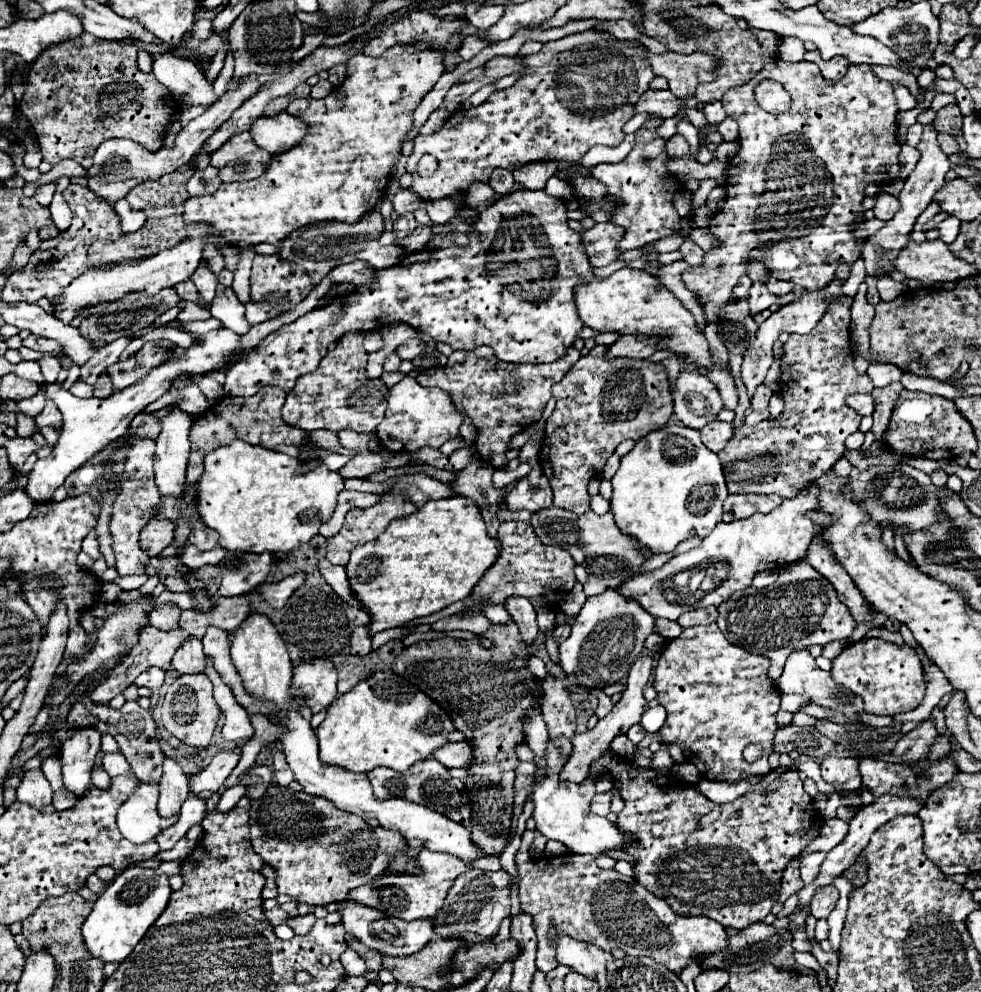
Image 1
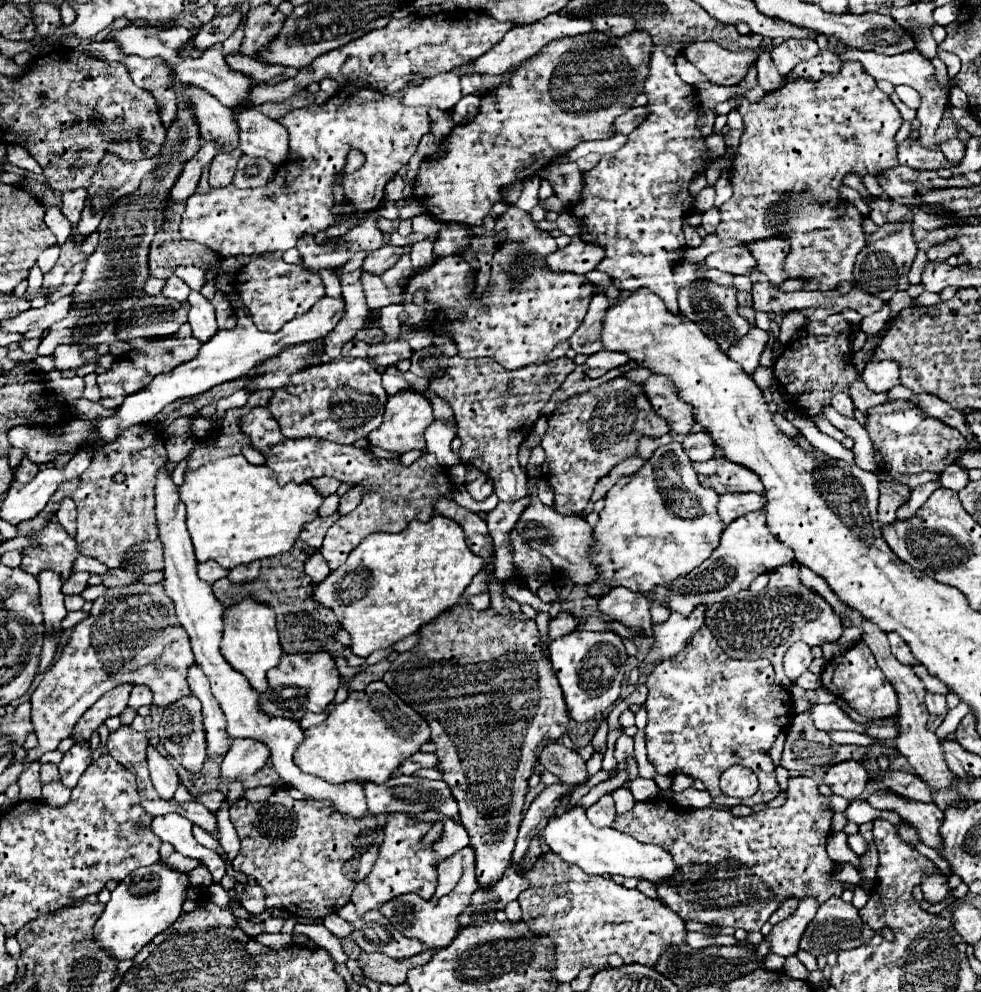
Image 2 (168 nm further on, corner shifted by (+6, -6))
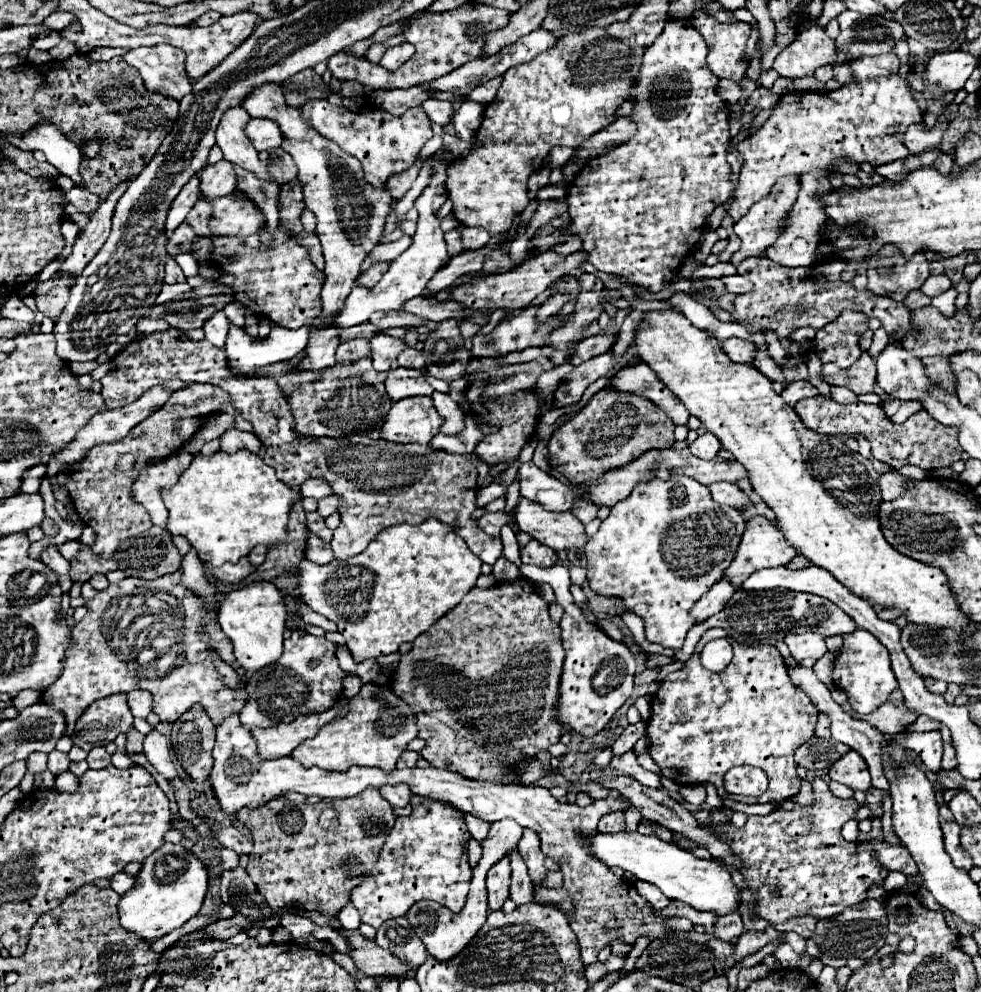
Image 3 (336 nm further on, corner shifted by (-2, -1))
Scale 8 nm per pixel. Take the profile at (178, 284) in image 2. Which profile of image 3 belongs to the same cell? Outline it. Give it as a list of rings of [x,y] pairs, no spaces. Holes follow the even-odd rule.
[[[168,259],[168,263],[166,263],[166,277],[164,277],[164,283],[168,283],[168,285],[186,283],[184,273],[182,273],[182,269],[178,267],[178,263],[176,263],[174,259]]]

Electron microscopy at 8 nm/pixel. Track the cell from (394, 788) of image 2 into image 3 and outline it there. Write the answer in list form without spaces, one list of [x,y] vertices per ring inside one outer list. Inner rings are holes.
[[[384,785],[384,787],[380,787],[380,795],[392,807],[406,807],[412,799],[412,791],[408,785]]]

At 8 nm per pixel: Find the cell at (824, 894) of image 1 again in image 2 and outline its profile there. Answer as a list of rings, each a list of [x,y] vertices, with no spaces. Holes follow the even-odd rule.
[[[834,896],[818,908],[816,918],[804,930],[804,936],[800,940],[800,950],[810,952],[812,956],[828,956],[828,952],[860,948],[860,944],[866,944],[872,936],[874,936],[872,928],[868,928],[868,924],[860,918],[858,910],[852,904],[844,902],[842,898]]]

